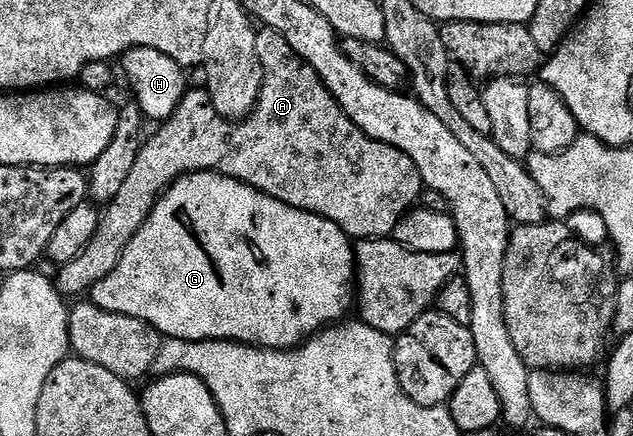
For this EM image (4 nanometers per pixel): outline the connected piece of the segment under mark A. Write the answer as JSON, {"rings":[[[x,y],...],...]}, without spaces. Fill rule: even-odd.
{"rings":[[[259,28],[256,35],[256,55],[260,55],[262,90],[258,105],[249,117],[236,122],[221,117],[214,110],[205,88],[190,87],[171,117],[161,122],[151,137],[149,134],[143,140],[140,155],[136,155],[136,163],[132,166],[128,179],[124,179],[124,184],[120,186],[120,195],[116,195],[116,199],[109,201],[99,212],[92,243],[88,243],[88,247],[84,247],[82,254],[72,259],[72,263],[64,263],[57,270],[56,284],[63,297],[85,298],[96,287],[96,283],[108,279],[108,275],[116,271],[116,263],[120,263],[136,231],[144,227],[154,204],[173,181],[186,173],[219,173],[231,177],[240,183],[256,187],[256,191],[288,207],[303,209],[336,223],[336,227],[340,227],[340,231],[344,231],[347,237],[358,241],[372,241],[375,237],[389,238],[400,219],[419,204],[424,186],[416,163],[412,163],[412,159],[408,159],[404,151],[364,135],[364,131],[356,127],[352,119],[341,110],[340,104],[321,81],[320,75],[300,55],[296,55],[285,37],[275,30]]]}

